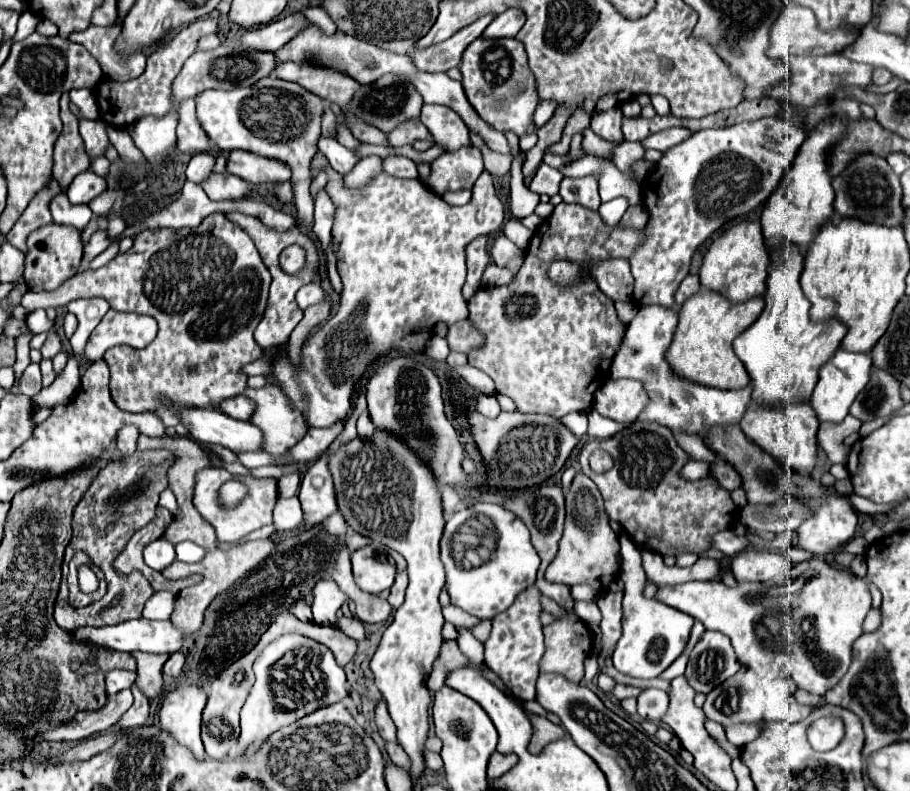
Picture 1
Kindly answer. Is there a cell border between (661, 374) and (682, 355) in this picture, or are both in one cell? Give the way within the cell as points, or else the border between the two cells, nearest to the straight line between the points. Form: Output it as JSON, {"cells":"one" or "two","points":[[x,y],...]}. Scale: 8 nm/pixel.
{"cells":"two","points":[[679,316],[673,340],[670,347],[665,351],[666,362],[675,375],[683,379],[692,380],[693,383],[708,386]]}

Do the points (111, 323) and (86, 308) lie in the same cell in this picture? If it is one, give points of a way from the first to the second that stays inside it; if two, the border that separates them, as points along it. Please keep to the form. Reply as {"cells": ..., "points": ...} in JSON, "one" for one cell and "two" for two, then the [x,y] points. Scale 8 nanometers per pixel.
{"cells":"two","points":[[84,358],[84,350],[93,329],[99,325],[101,319],[110,308]]}

